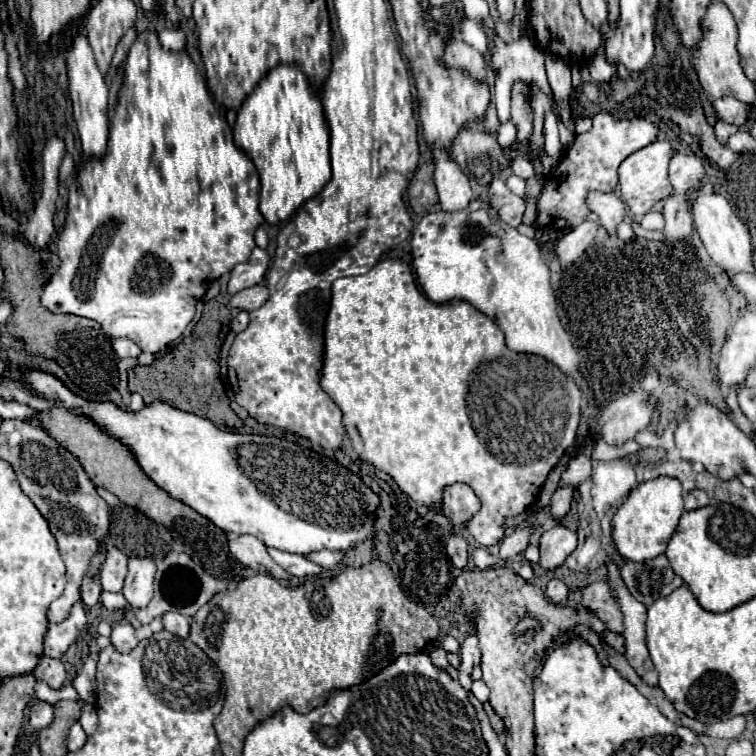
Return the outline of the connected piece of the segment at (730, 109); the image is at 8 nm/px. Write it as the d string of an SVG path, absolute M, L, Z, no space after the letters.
M722 97L722 99L714 101L714 109L718 111L718 117L722 121L732 123L736 127L742 127L748 121L750 111L752 111L750 105L744 105L742 101L736 101L734 97Z

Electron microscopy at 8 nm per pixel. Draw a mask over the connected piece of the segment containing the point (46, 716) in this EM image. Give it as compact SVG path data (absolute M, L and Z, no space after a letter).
M38 701L34 707L32 707L32 713L30 713L30 721L28 721L28 727L26 727L26 733L34 735L36 731L40 731L42 727L48 727L52 723L52 705L50 703L44 703L44 701Z

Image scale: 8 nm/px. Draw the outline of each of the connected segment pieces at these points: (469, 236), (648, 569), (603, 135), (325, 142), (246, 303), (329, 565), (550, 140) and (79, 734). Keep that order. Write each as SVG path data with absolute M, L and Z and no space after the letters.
M480 199L472 201L460 213L436 211L436 213L424 215L420 223L414 227L414 235L412 235L412 265L416 269L418 283L422 285L430 301L434 303L446 303L450 299L468 301L470 305L480 309L484 315L488 315L504 331L508 349L542 355L554 365L558 365L564 373L574 371L574 381L582 385L584 397L590 395L580 375L580 367L578 367L580 355L574 349L570 335L564 331L560 323L560 317L556 311L556 297L550 285L550 269L546 267L542 259L542 251L536 239L520 235L510 225L498 225L498 221L492 219L490 207L486 201L480 201Z
M658 555L656 559L642 563L624 563L622 579L630 593L644 605L652 605L654 599L666 597L684 585L684 581L672 571L666 555Z
M598 111L592 117L592 129L576 135L574 143L566 149L556 169L546 175L544 189L538 199L538 219L536 229L564 231L580 225L590 209L586 197L592 191L612 193L618 185L618 165L634 151L656 141L658 127L644 119L616 119L608 111Z
M278 65L246 97L234 123L234 145L244 151L260 177L258 209L266 223L280 225L330 181L330 135L320 93L296 65Z
M254 285L248 287L236 295L230 297L230 307L240 309L240 311L254 311L260 305L264 305L264 301L270 297L270 291L266 285Z
M316 551L316 553L308 553L304 555L308 561L318 563L324 569L336 569L342 563L342 553L340 551Z
M554 113L546 115L546 121L544 121L544 133L546 133L546 155L550 157L560 157L562 155L562 143L558 139L558 127L556 127L556 117Z
M76 721L76 725L72 725L72 729L70 729L68 749L70 749L70 751L76 751L76 749L80 749L84 743L86 743L86 733L84 733L82 725Z

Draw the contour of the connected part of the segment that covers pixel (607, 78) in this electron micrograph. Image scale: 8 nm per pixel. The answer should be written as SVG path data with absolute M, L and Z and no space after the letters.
M596 53L594 59L588 63L588 69L590 69L590 75L596 83L604 85L604 83L610 83L614 77L618 77L618 67L616 63L608 63L604 53Z

